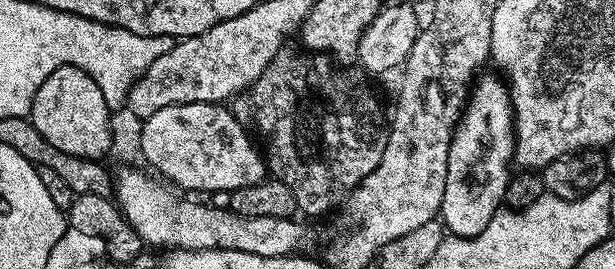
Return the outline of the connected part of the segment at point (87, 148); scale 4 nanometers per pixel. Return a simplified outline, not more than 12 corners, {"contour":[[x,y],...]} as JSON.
{"contour":[[59,66],[28,117],[49,144],[98,161],[113,116],[88,73]]}

